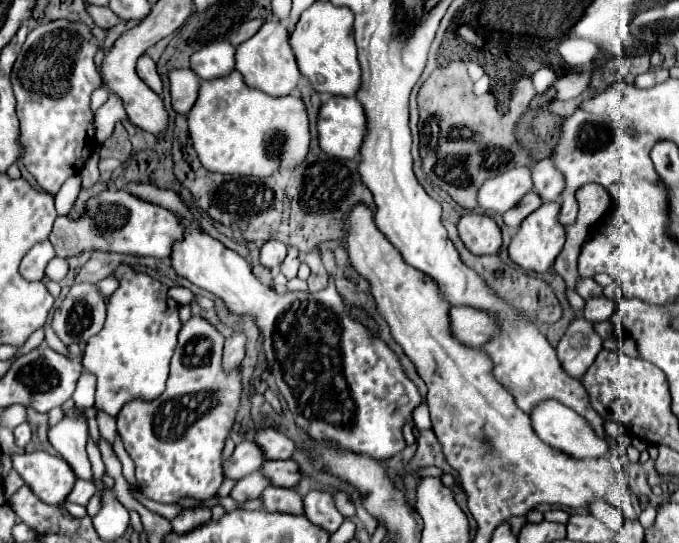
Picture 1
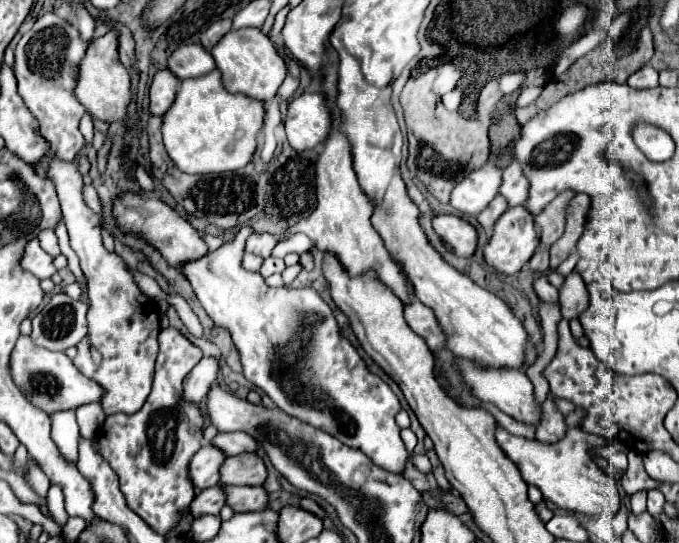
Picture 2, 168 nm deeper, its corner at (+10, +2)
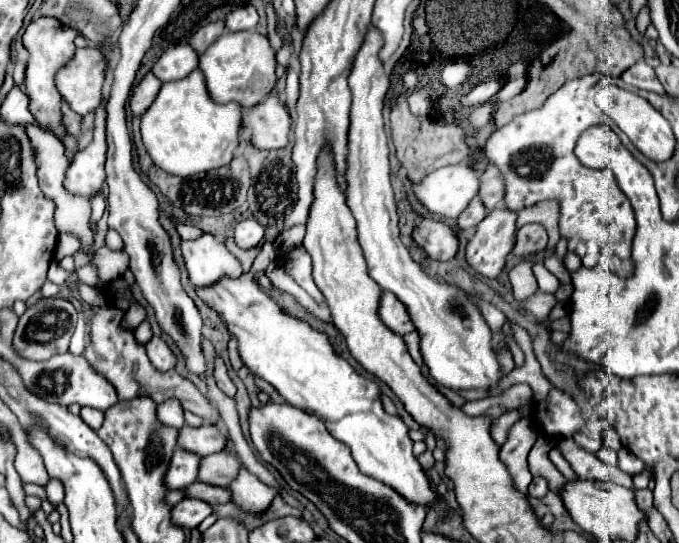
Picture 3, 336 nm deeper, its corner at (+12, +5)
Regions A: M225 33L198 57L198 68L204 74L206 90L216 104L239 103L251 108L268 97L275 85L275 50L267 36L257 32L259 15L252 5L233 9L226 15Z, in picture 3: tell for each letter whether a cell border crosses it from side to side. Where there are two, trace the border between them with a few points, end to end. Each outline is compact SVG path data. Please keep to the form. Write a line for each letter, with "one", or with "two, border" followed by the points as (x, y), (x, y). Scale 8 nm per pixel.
A: two, border (255, 29), (246, 31), (225, 30)

